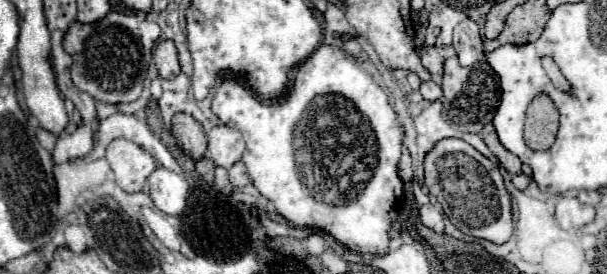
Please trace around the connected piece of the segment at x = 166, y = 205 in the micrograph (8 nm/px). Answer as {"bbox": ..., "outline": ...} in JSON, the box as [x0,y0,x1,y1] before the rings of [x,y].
{"bbox":[149,169,189,217],"outline":[[[157,169],[151,173],[149,189],[153,193],[153,203],[161,213],[177,217],[185,211],[189,185],[183,175],[169,169]]]}

